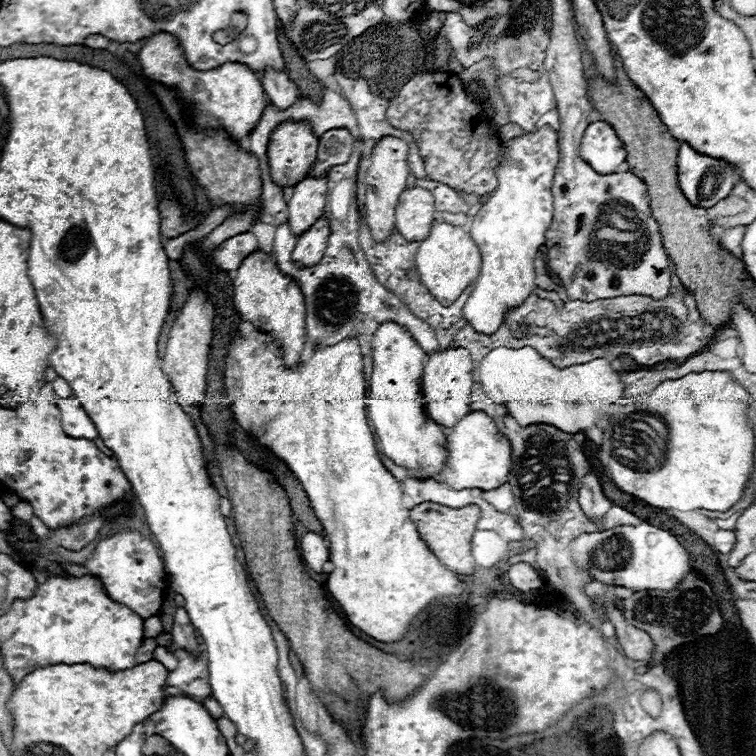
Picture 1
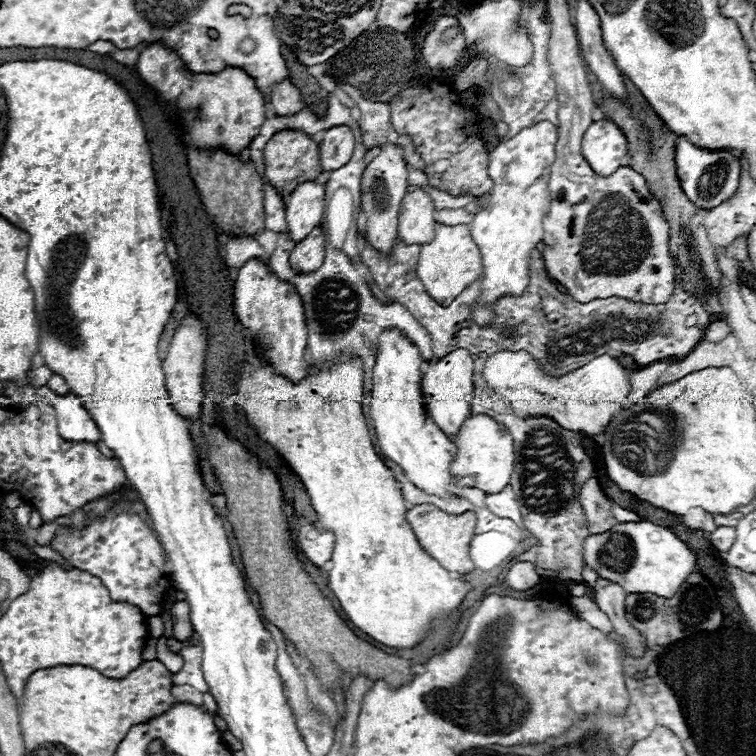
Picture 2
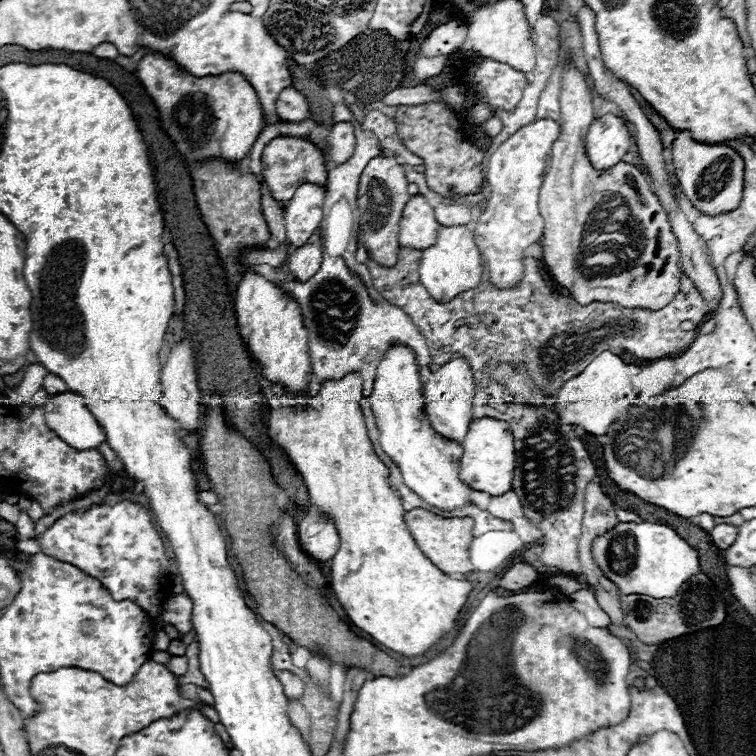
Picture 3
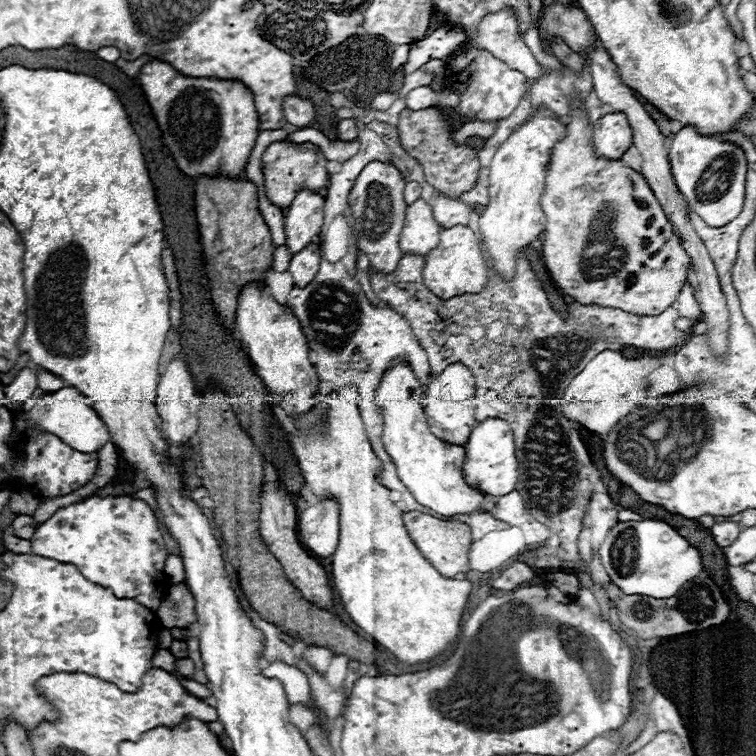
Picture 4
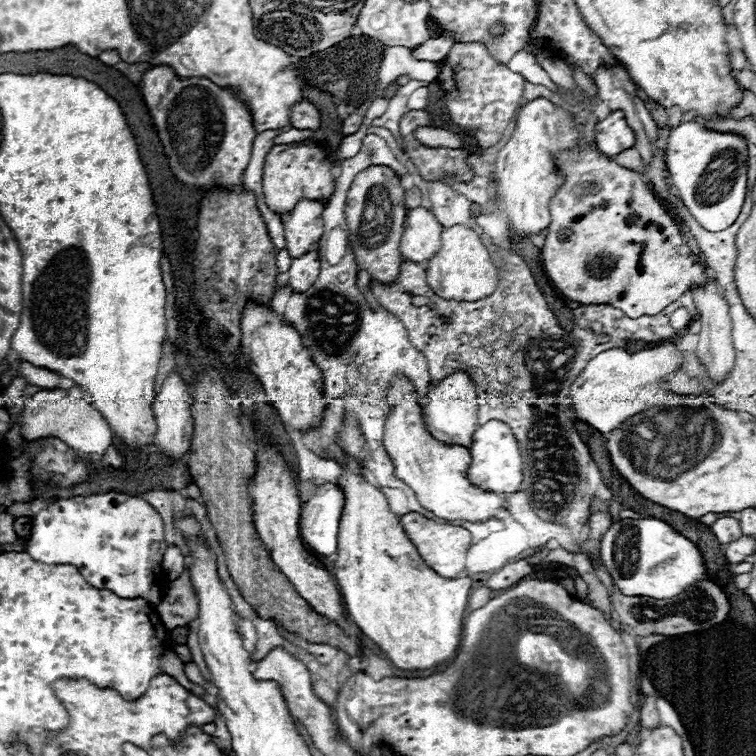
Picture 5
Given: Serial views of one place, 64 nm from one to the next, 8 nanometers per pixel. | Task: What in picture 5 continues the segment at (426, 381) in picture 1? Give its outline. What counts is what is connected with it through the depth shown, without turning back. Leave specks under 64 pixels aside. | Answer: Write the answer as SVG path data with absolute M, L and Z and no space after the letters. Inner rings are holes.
M454 372L446 380L432 386L424 402L424 422L428 432L438 442L444 442L448 446L464 446L470 450L472 436L478 428L476 420L478 420L478 400L470 376L466 376L464 372Z

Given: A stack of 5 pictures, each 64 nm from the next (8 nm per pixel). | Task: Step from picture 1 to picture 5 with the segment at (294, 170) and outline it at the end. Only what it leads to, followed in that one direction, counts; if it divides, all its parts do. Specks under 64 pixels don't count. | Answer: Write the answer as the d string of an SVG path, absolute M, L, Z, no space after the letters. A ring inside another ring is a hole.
M302 140L292 144L276 144L266 156L264 176L262 176L262 194L268 208L276 214L288 214L296 208L302 198L328 202L334 194L334 178L330 174L332 158L326 148L316 140Z

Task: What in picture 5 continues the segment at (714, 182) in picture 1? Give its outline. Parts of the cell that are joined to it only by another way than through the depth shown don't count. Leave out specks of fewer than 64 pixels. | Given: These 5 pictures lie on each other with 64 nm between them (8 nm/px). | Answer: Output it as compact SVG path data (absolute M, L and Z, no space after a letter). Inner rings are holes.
M684 120L666 138L664 162L682 206L704 230L720 232L734 224L748 190L748 144L744 136L714 132L694 120Z

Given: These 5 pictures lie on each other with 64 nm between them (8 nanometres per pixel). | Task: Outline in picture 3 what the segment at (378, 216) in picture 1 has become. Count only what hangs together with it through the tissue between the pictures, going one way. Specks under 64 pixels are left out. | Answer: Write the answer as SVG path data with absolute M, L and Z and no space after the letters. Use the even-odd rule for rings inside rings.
M378 156L370 160L358 182L356 206L360 210L360 228L362 228L360 242L370 252L372 260L386 268L392 268L398 262L400 218L408 202L406 188L408 188L408 182L406 182L404 168L392 156Z

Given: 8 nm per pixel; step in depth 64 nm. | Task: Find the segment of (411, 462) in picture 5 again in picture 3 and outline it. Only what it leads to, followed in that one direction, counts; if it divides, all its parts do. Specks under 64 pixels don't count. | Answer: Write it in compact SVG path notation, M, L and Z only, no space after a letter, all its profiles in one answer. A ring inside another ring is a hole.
M394 346L378 366L374 392L370 396L370 408L376 414L380 428L382 450L398 466L404 484L420 496L426 504L440 510L456 510L472 504L470 488L458 478L458 462L462 458L462 446L438 436L424 414L422 380L414 352L410 348Z

